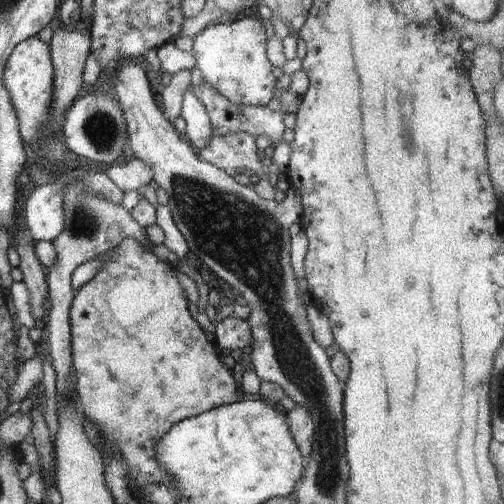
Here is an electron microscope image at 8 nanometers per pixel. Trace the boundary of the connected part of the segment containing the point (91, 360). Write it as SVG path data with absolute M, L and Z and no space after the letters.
M125 238L120 244L111 248L104 253L106 260L102 262L102 268L88 282L75 291L73 301L69 310L69 321L71 324L71 351L73 360L73 379L75 385L76 396L78 397L79 408L89 416L99 429L100 432L108 439L112 440L110 446L104 453L101 453L105 459L110 453L116 453L122 457L128 465L128 488L141 490L144 485L149 484L169 484L172 482L171 475L167 473L158 463L155 457L155 444L164 436L164 428L172 428L172 424L184 420L184 418L192 418L206 411L229 405L241 400L241 386L235 381L233 370L224 368L219 360L220 348L217 343L210 344L206 340L206 334L202 332L202 328L198 326L198 322L188 314L188 300L186 300L186 291L180 285L180 281L174 275L173 267L167 262L160 260L145 244L134 238Z

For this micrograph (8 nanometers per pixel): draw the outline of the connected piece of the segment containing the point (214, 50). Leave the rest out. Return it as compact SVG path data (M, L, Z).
M244 18L231 24L208 25L194 38L193 49L196 68L202 72L203 80L213 86L224 98L238 105L266 107L273 95L277 79L272 73L272 63L267 57L267 37L265 26L256 18Z

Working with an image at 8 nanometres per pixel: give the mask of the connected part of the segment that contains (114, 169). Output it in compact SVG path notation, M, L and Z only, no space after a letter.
M138 157L128 161L126 165L114 162L107 168L107 175L123 192L144 188L154 180L153 168Z

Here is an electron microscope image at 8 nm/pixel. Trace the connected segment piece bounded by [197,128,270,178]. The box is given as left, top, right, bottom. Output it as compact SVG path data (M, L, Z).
M212 128L208 144L197 151L204 162L227 173L242 167L248 173L265 178L270 172L268 161L258 156L255 138L245 132L220 133Z

